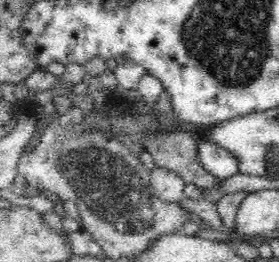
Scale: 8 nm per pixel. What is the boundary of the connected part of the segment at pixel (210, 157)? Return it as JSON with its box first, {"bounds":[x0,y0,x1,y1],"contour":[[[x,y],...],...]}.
{"bounds":[199,142,241,180],"contour":[[[199,142],[200,162],[206,170],[223,180],[240,174],[241,160],[219,143]]]}

